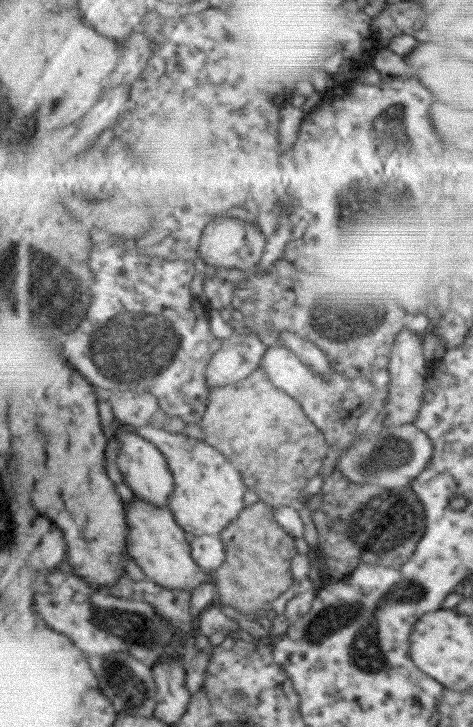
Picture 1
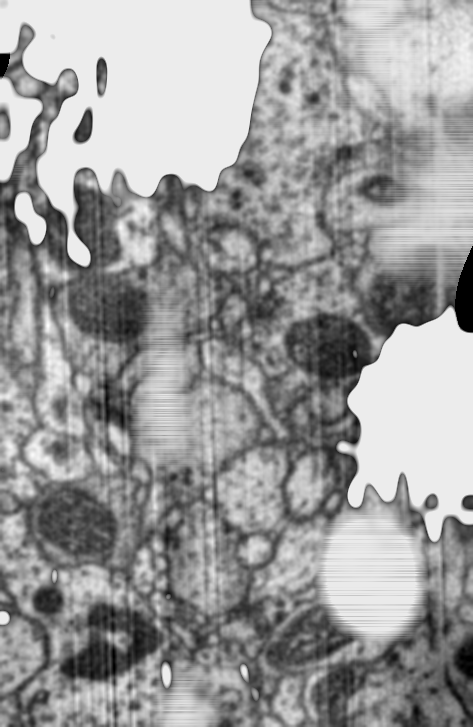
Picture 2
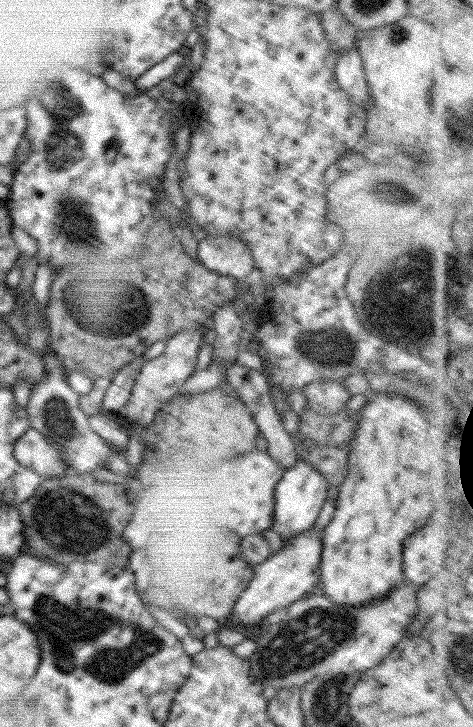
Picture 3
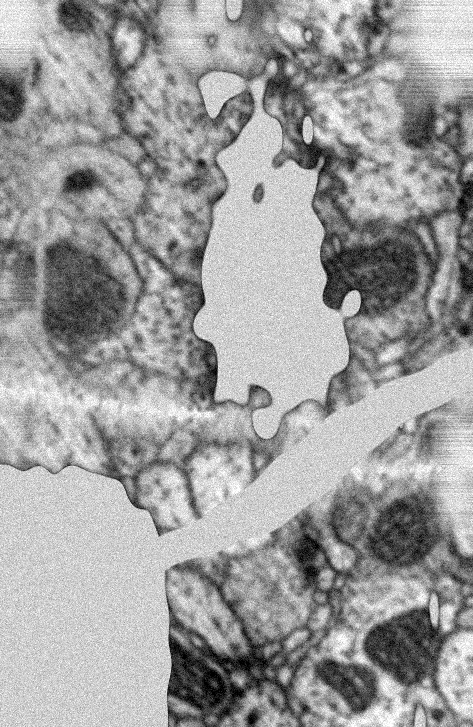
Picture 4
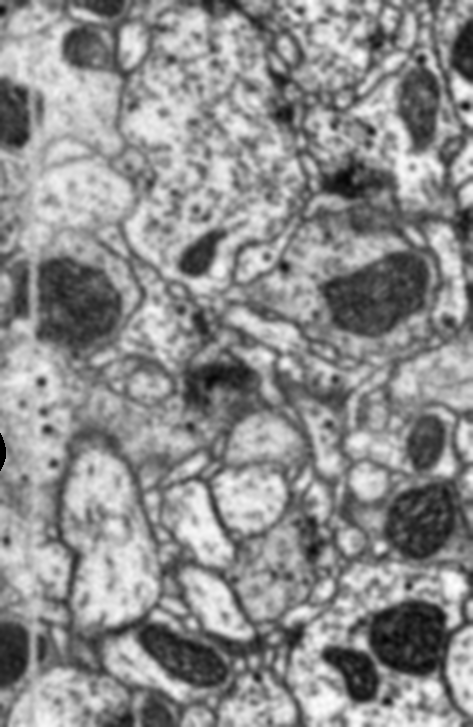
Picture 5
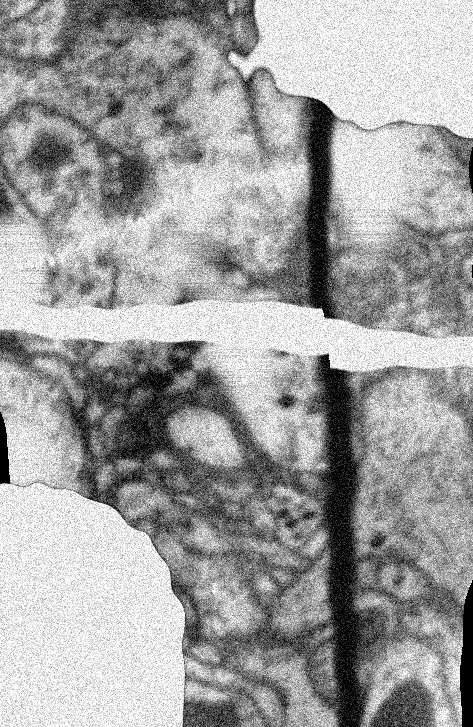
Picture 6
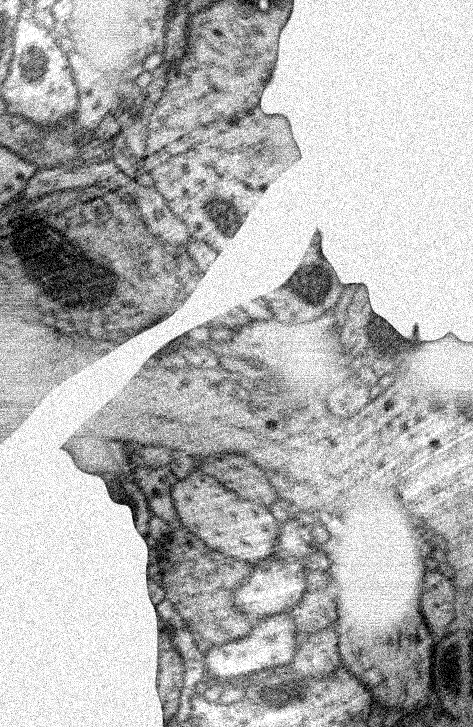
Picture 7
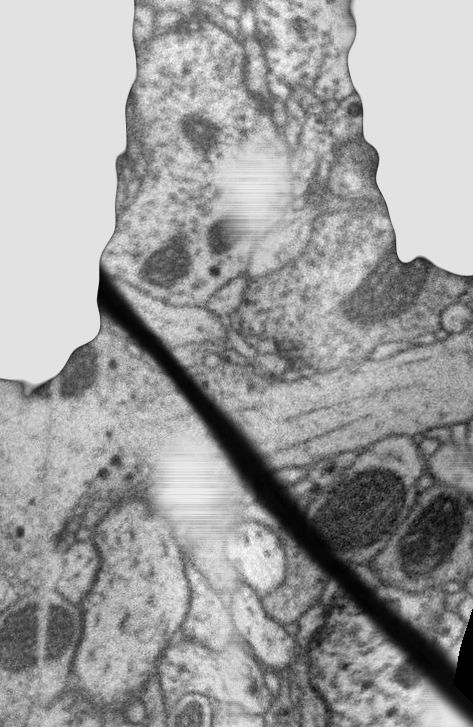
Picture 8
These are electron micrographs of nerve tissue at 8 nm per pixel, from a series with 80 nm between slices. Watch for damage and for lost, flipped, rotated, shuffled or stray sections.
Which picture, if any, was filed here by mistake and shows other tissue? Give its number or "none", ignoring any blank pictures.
6

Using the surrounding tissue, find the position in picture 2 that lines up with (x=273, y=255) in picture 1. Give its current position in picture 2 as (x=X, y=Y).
(x=189, y=255)

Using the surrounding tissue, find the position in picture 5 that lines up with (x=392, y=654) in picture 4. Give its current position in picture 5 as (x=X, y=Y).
(x=395, y=640)

